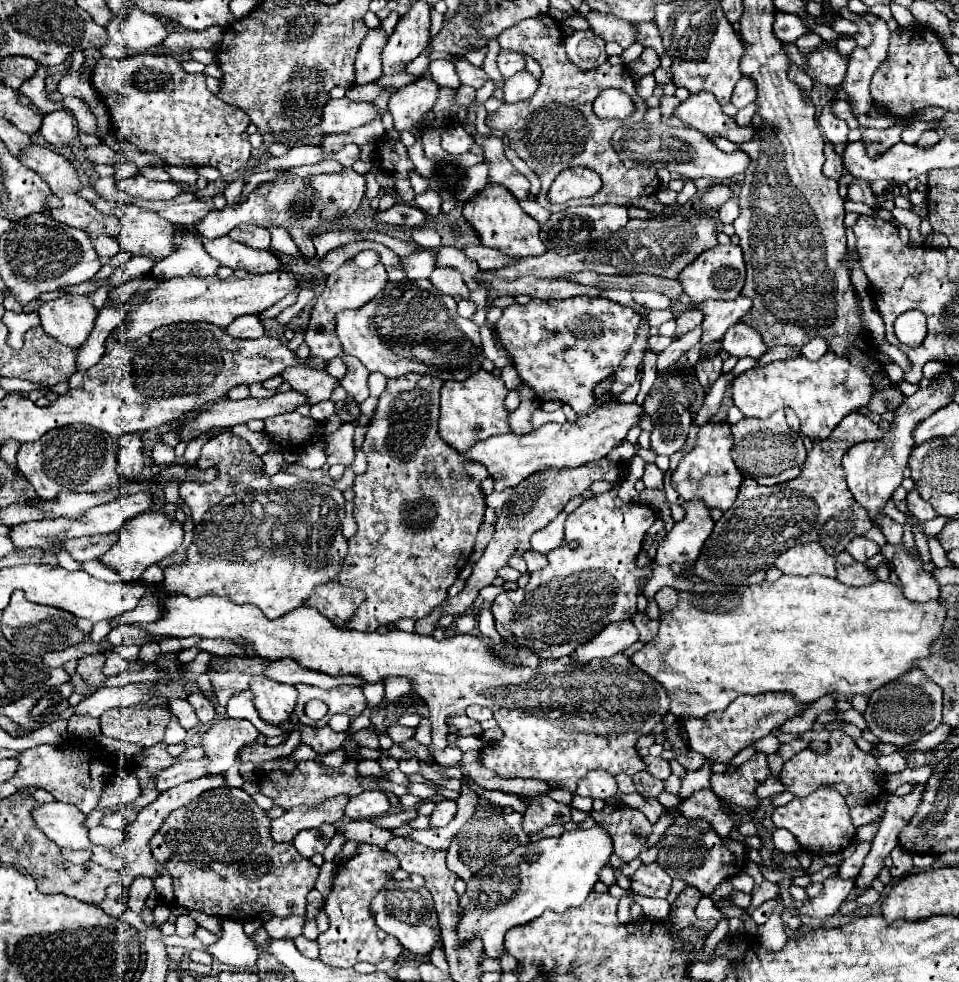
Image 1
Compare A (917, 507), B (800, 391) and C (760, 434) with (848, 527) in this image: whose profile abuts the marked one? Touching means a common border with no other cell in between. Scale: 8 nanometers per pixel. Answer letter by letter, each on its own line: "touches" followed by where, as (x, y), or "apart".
A: apart
B: touches (830, 433)
C: touches (784, 481)

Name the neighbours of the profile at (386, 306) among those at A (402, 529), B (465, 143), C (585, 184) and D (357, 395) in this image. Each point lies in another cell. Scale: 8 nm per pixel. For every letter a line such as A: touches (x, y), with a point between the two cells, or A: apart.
A: touches (418, 373)
B: apart
C: apart
D: touches (357, 359)

